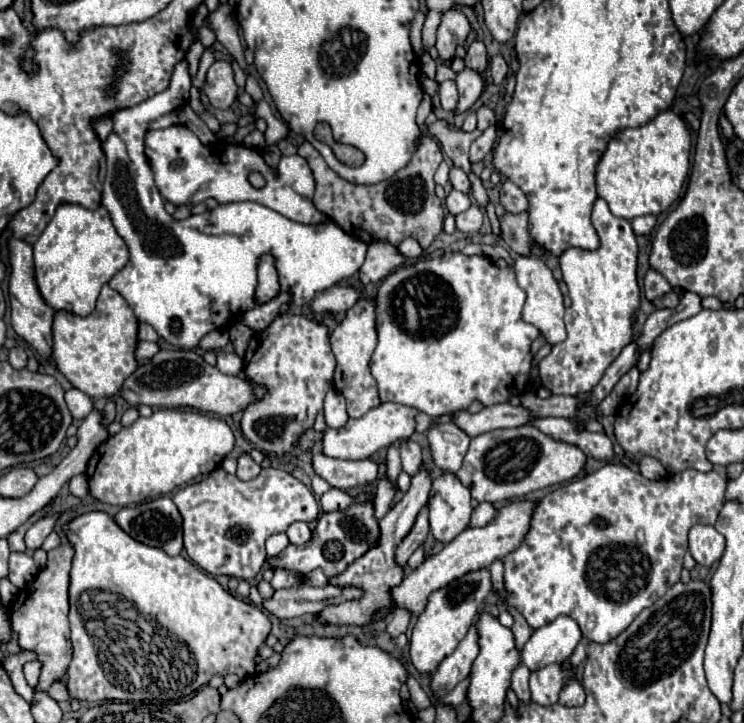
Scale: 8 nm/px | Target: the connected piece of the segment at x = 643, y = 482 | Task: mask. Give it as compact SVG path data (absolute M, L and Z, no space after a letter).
M606 463L592 474L551 490L537 504L521 546L503 558L507 604L517 608L533 630L567 614L577 620L587 640L611 642L641 610L679 582L687 532L695 524L715 524L723 508L725 488L727 478L717 470L683 470L661 480L647 480L629 466Z

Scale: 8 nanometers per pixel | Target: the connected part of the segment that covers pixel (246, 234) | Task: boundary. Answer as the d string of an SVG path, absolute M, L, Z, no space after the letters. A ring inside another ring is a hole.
M183 60L175 66L167 92L133 108L117 110L111 116L115 130L103 142L107 176L101 204L109 212L117 234L129 248L129 262L109 280L109 286L127 300L141 322L151 324L161 338L179 348L195 348L207 332L229 326L239 314L255 306L253 292L261 254L269 252L275 256L281 290L289 290L293 294L293 304L303 306L311 304L319 292L357 274L369 248L367 242L343 232L335 222L313 226L299 224L257 202L219 204L211 212L191 216L189 222L177 222L169 216L143 152L143 136L151 120L187 104L189 88L191 78L187 62ZM175 318L181 324L179 330L171 328Z

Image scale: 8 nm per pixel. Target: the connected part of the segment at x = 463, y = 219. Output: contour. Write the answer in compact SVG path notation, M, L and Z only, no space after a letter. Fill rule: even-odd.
M471 206L467 212L461 212L455 216L457 220L457 228L461 232L467 232L467 234L475 234L479 232L481 224L483 224L483 208L481 206Z

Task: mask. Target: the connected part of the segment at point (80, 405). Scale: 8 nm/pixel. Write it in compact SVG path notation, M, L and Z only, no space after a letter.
M71 388L65 392L65 402L73 414L73 418L85 418L93 410L93 400L85 392L79 392L77 388Z

